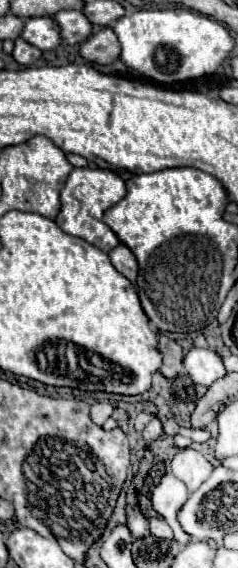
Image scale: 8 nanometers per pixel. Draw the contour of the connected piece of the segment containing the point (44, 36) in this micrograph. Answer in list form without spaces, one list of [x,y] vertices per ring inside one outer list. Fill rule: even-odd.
[[[33,17],[23,21],[23,31],[19,35],[23,41],[35,45],[41,51],[55,49],[61,43],[59,27],[53,23],[51,17]]]

